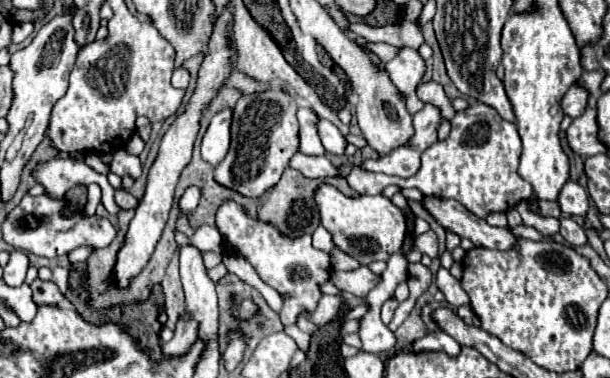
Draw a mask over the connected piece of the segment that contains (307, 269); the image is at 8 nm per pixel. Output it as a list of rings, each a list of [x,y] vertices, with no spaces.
[[[225,201],[219,207],[217,227],[219,227],[219,233],[223,235],[223,239],[227,243],[227,249],[237,251],[241,257],[245,257],[253,265],[257,275],[267,285],[271,285],[279,293],[289,295],[287,301],[283,303],[281,313],[279,313],[283,325],[293,325],[301,311],[305,311],[305,309],[313,311],[317,307],[317,299],[321,299],[319,283],[329,279],[331,265],[329,265],[329,255],[327,253],[323,253],[319,249],[313,249],[309,235],[297,237],[297,239],[281,237],[281,233],[277,233],[277,229],[273,229],[273,225],[265,225],[263,221],[251,219],[233,201]]]

